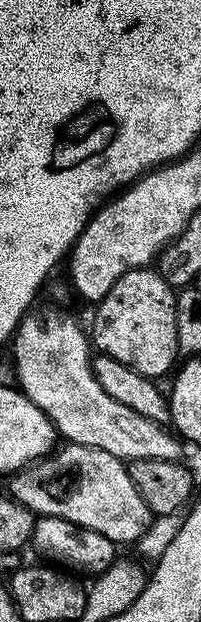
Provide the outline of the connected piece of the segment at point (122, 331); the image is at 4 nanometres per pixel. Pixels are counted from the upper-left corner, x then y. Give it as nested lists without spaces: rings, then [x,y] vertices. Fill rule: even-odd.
[[[155,268],[130,270],[109,288],[106,296],[94,307],[95,319],[89,322],[89,337],[94,349],[100,354],[107,354],[113,360],[121,360],[129,368],[148,376],[170,375],[176,365],[175,357],[180,357],[179,349],[179,314],[175,311],[177,294],[162,274]]]

